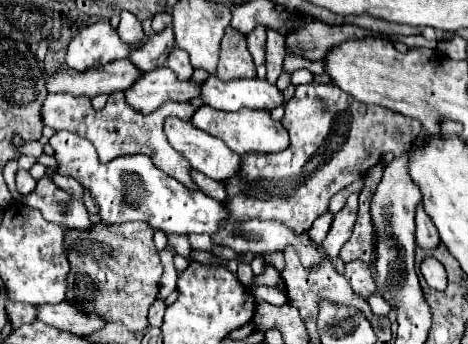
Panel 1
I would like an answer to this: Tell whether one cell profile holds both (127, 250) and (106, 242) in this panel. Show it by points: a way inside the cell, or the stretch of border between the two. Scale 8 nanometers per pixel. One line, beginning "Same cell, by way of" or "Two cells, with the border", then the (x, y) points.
Same cell, by way of (118, 240)

